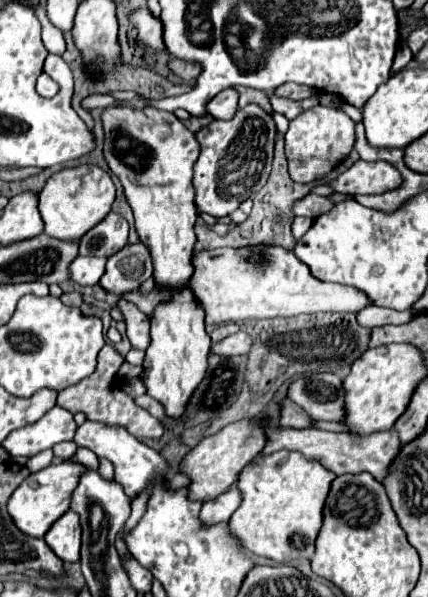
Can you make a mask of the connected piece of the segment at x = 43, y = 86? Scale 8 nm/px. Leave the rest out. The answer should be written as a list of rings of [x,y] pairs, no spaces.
[[[41,73],[37,79],[37,93],[41,97],[55,97],[57,91],[59,91],[59,85],[47,73]]]

